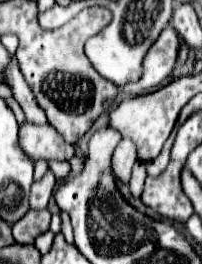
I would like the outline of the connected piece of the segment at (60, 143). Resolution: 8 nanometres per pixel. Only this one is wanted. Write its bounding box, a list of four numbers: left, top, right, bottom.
[20,125,74,161]

